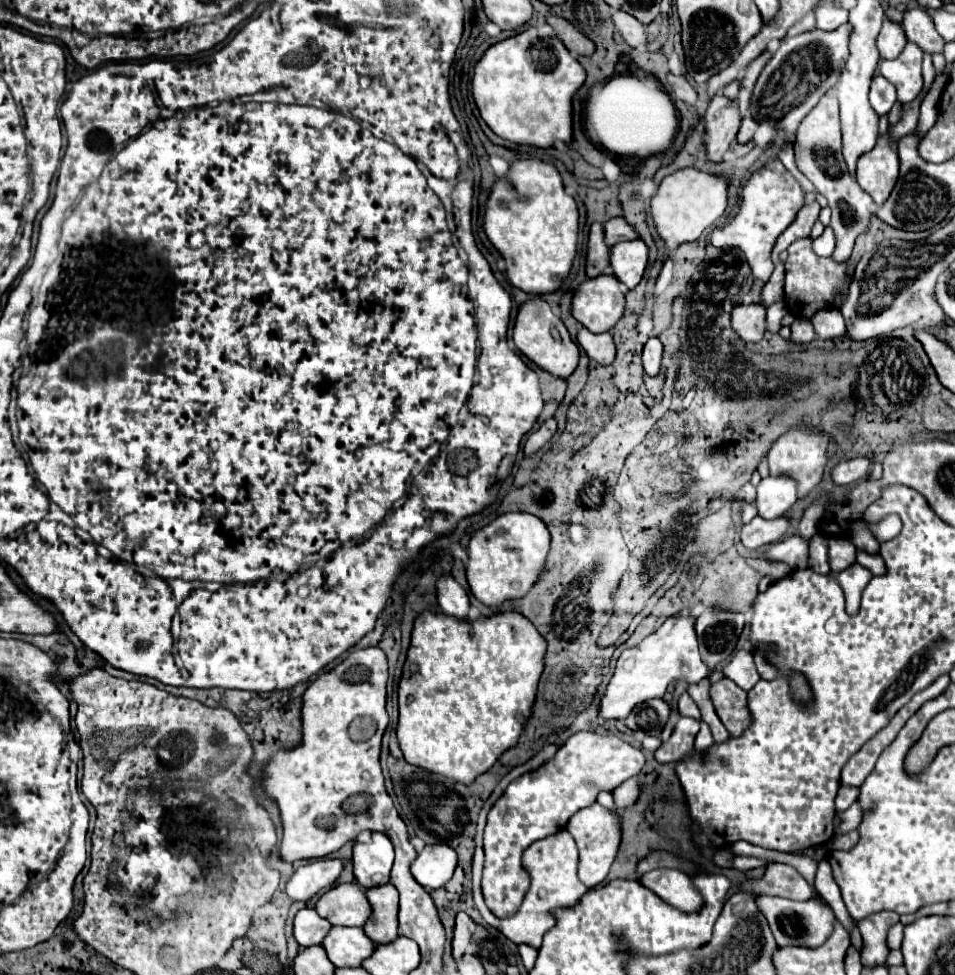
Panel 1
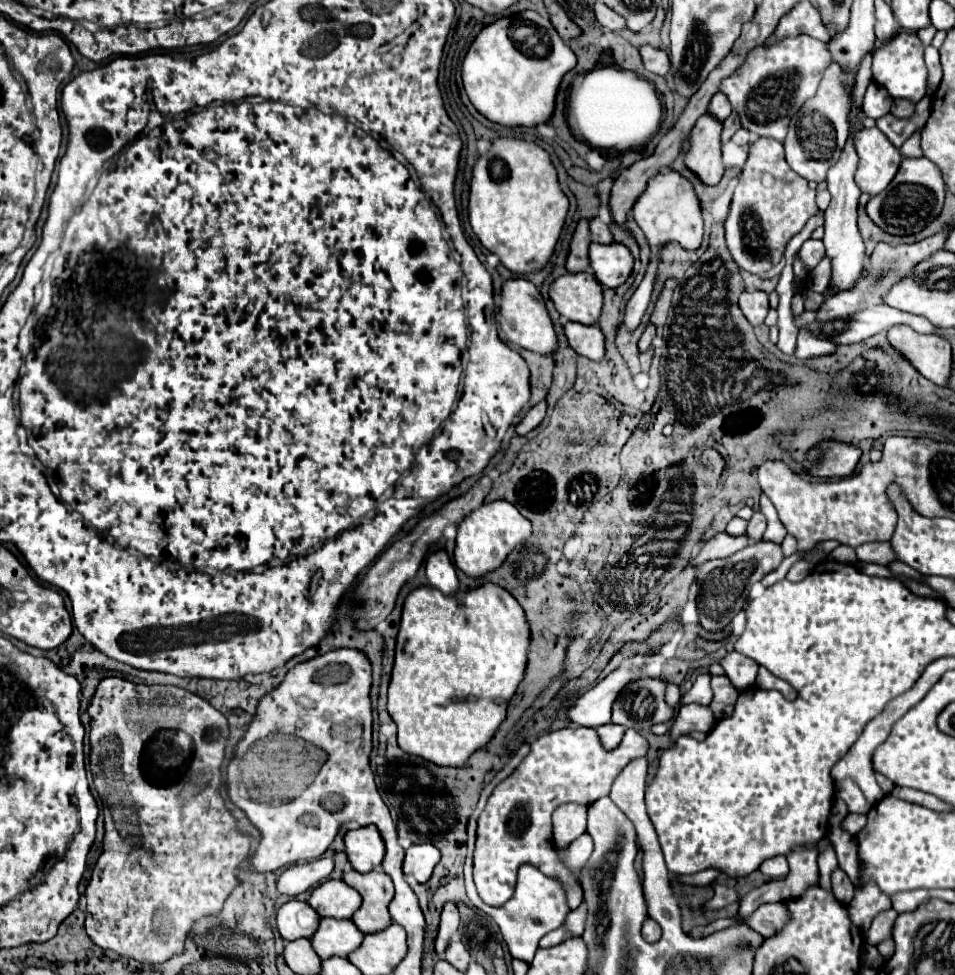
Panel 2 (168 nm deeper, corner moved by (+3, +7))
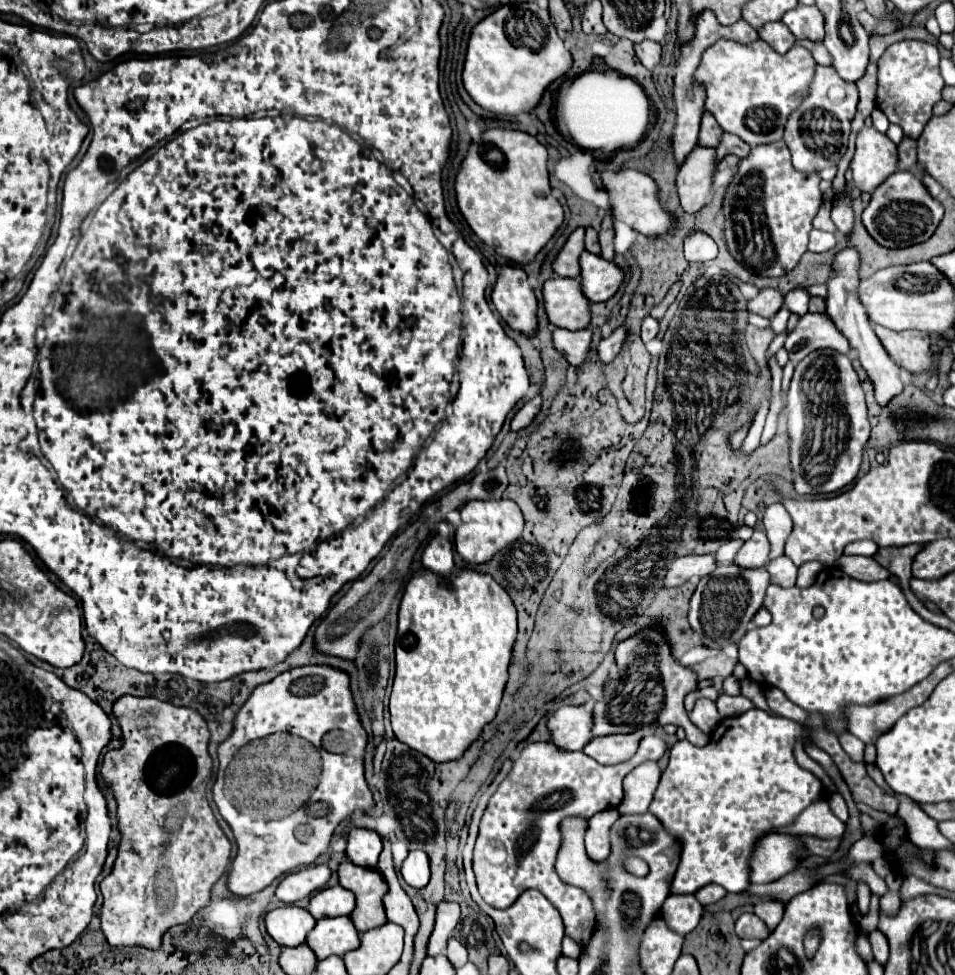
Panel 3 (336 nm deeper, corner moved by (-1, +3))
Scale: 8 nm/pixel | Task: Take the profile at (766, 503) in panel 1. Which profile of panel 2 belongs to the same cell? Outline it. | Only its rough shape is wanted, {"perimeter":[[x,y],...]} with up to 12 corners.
{"perimeter":[[754,512],[746,530],[748,538],[760,542],[766,530],[762,512]]}

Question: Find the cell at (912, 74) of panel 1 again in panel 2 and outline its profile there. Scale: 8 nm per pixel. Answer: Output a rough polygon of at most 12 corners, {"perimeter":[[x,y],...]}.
{"perimeter":[[898,32],[874,50],[874,82],[918,104],[926,94],[924,46]]}

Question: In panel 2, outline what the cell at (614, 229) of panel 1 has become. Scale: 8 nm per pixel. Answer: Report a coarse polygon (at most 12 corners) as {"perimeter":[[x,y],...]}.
{"perimeter":[[600,218],[590,220],[590,240],[612,242],[610,228]]}

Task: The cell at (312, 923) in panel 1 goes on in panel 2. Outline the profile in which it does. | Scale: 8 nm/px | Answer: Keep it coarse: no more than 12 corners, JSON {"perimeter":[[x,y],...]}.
{"perimeter":[[290,900],[278,908],[284,940],[312,938],[320,916],[308,902]]}

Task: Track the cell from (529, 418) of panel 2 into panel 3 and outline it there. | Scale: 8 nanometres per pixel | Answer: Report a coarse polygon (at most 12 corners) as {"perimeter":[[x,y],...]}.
{"perimeter":[[542,398],[526,402],[512,418],[512,430],[520,432],[540,412]]}

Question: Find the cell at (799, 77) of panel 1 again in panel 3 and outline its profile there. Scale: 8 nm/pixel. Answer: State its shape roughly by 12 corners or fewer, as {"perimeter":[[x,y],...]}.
{"perimeter":[[720,40],[696,80],[724,132],[782,140],[814,56]]}

